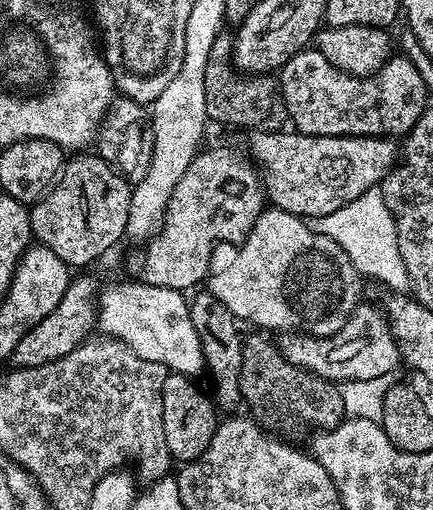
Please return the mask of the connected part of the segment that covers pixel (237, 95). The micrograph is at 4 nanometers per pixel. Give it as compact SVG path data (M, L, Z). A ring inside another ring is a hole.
M218 33L215 43L211 43L211 55L203 75L209 121L238 125L244 131L271 133L280 130L284 126L281 124L287 121L280 80L273 75L250 75L238 71L233 64L233 37L227 33Z

